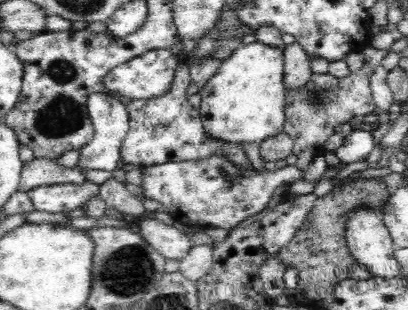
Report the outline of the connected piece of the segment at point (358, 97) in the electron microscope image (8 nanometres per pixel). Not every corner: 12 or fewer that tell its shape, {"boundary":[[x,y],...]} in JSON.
{"boundary":[[363,49],[345,77],[314,73],[285,95],[284,132],[306,171],[339,123],[376,112],[371,75],[387,49]]}

